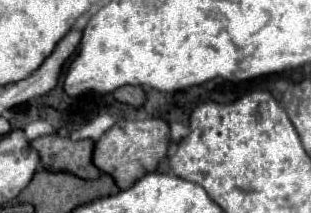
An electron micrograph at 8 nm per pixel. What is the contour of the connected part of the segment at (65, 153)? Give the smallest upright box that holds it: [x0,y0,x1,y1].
[30,137,100,179]

